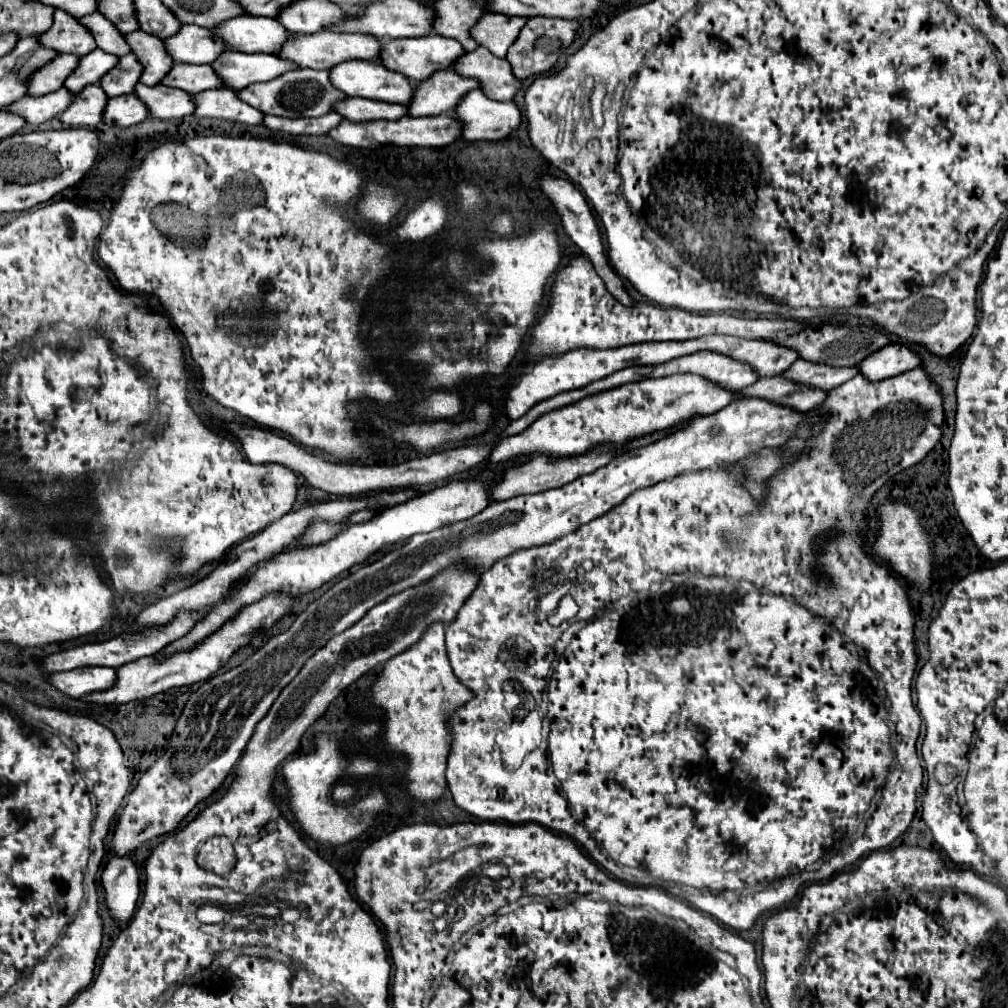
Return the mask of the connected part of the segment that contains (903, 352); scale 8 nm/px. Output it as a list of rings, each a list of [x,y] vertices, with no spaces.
[[[888,344],[858,364],[860,374],[870,382],[880,382],[920,366],[920,358],[904,344]]]

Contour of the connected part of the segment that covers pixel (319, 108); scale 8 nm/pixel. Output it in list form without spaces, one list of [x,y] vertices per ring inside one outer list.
[[[290,70],[284,72],[282,76],[268,80],[268,82],[256,82],[252,86],[246,86],[244,90],[238,90],[236,96],[244,100],[246,104],[254,106],[262,114],[274,114],[274,116],[284,116],[284,118],[300,118],[300,116],[322,116],[332,110],[332,104],[344,94],[340,94],[330,82],[328,74],[324,70]]]

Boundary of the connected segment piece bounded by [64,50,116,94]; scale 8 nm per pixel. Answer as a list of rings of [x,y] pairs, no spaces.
[[[92,50],[78,60],[76,70],[64,80],[64,86],[76,94],[76,90],[100,82],[100,76],[104,76],[104,72],[108,72],[112,66],[116,66],[116,56],[104,50]]]

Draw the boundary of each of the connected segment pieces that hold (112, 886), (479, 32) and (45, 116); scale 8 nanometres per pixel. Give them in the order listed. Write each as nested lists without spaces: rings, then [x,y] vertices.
[[[112,856],[100,876],[100,884],[106,894],[106,906],[116,922],[128,922],[134,914],[140,894],[138,872],[130,858]]]
[[[484,14],[472,26],[472,38],[478,42],[478,46],[486,46],[494,56],[504,58],[508,46],[516,40],[516,34],[520,34],[524,22],[526,18],[518,16]]]
[[[60,88],[52,94],[44,94],[38,98],[24,96],[18,102],[12,102],[10,106],[6,106],[6,110],[12,114],[20,114],[28,124],[38,126],[38,124],[62,114],[64,108],[68,108],[68,102],[72,102],[72,92]]]

